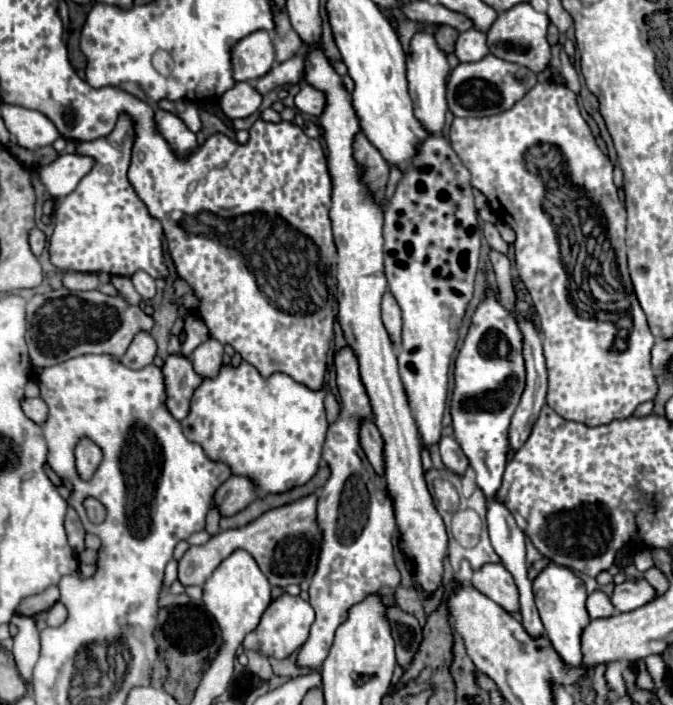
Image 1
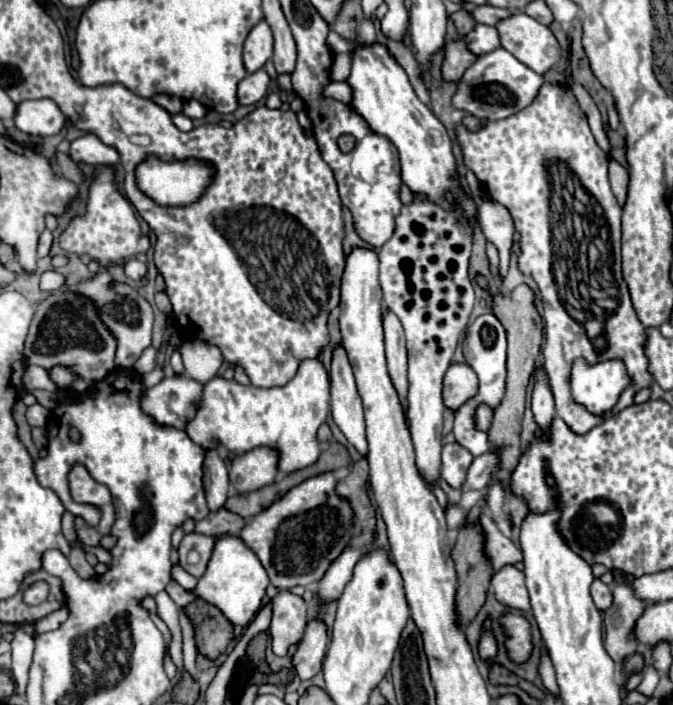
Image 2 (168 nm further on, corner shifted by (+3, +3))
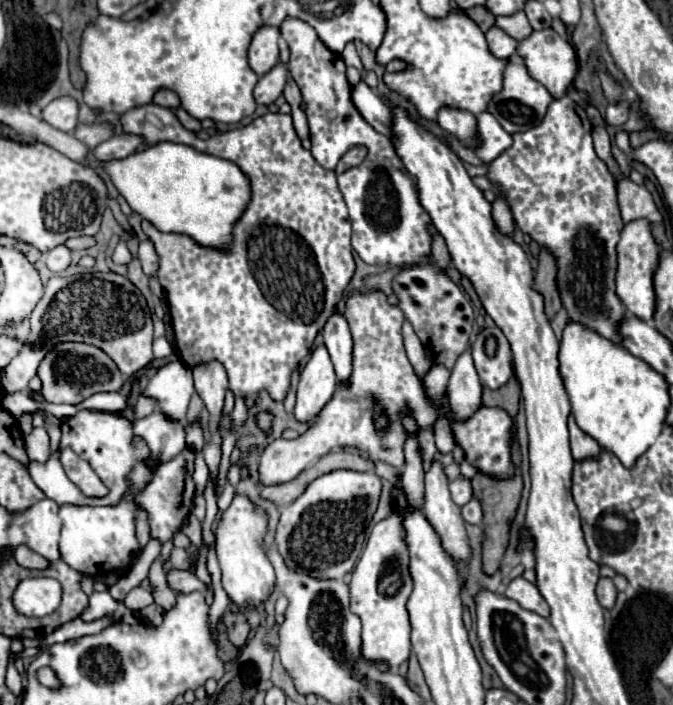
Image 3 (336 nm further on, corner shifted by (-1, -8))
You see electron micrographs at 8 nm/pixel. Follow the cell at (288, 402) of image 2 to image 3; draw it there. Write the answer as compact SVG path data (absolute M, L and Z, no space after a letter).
M319 346L301 372L297 386L297 402L293 414L299 422L313 422L319 418L323 406L337 390L334 366L325 346Z

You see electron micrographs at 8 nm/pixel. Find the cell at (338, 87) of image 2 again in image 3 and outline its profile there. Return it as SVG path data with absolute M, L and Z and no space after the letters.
M361 72L361 82L357 86L353 86L351 102L355 104L355 108L359 110L363 120L367 120L377 132L387 136L387 128L391 128L391 112L387 112L385 102L365 84L363 76L365 76L365 72Z

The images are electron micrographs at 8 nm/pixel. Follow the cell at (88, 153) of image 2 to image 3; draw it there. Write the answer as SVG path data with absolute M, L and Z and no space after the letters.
M119 134L113 136L105 142L101 142L97 148L93 148L93 156L97 162L111 162L111 160L123 160L127 156L131 156L137 146L141 146L139 136L127 136L127 134Z

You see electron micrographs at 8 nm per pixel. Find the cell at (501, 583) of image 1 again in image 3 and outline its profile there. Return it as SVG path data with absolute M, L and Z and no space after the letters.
M523 576L515 578L507 588L505 588L505 596L515 600L523 610L529 610L529 612L535 612L543 618L549 616L549 608L547 608L547 602L543 600L543 596L539 594L539 590L535 588L535 584L527 582Z

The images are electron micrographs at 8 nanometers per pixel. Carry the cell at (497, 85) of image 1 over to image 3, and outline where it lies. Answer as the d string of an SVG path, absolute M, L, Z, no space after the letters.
M509 62L503 72L503 88L501 88L501 92L493 94L493 98L489 100L487 112L493 114L509 134L515 134L515 132L523 132L523 130L539 124L539 120L545 116L545 110L551 104L551 100L553 100L553 96L547 92L547 88L527 74L525 64Z

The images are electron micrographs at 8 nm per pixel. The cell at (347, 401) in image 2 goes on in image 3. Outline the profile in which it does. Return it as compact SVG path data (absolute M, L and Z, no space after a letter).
M341 314L331 316L331 320L327 320L327 328L323 328L323 338L335 366L337 382L341 386L349 386L353 374L353 338L347 320Z

